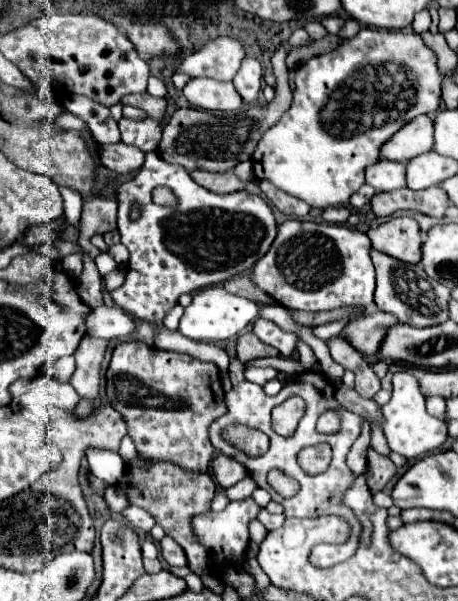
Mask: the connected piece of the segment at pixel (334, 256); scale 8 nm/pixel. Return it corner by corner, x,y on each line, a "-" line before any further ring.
285,220
271,250
255,264
249,278
279,306
291,310
321,312
341,306
369,306
375,292
375,270
369,248
369,236
345,224

